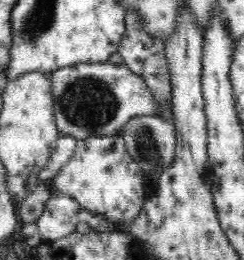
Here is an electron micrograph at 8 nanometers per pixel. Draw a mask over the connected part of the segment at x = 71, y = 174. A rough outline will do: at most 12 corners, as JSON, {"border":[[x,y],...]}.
{"border":[[121,134],[77,139],[71,160],[17,210],[51,194],[127,229],[150,197]]}

